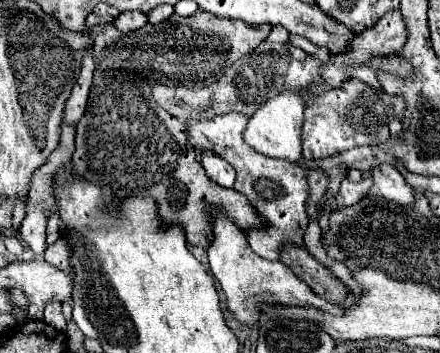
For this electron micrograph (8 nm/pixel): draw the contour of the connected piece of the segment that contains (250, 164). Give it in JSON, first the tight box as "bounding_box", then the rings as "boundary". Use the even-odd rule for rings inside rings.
{"bounding_box":[187,112,309,260],"boundary":[[[227,112],[219,114],[211,120],[189,120],[187,122],[187,134],[189,142],[195,148],[197,160],[209,150],[217,154],[219,158],[227,160],[235,172],[237,172],[237,182],[235,190],[245,194],[253,208],[267,220],[267,228],[261,230],[249,230],[247,232],[247,242],[255,254],[259,254],[265,260],[279,260],[279,248],[285,242],[295,242],[303,244],[303,232],[309,224],[309,216],[305,212],[305,202],[307,202],[307,172],[299,166],[295,166],[289,160],[277,160],[263,156],[255,152],[249,144],[243,140],[243,130],[247,126],[249,118],[237,112]]]}

